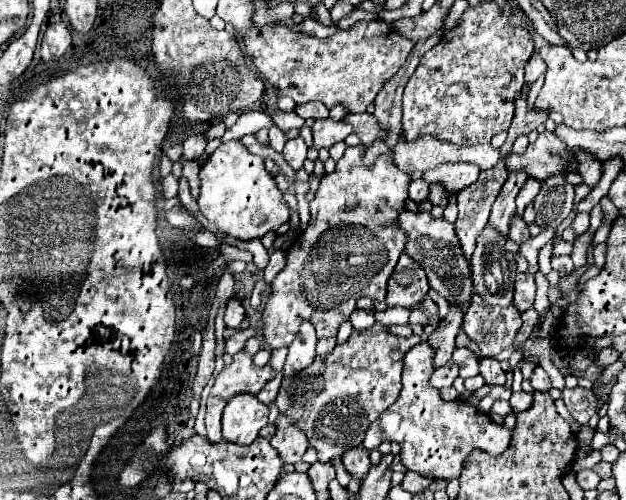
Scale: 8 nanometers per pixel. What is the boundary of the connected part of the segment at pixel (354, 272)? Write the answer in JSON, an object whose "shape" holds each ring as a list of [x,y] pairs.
{"shape":[[[363,146],[347,148],[345,152],[347,160],[343,154],[343,158],[337,162],[335,172],[323,176],[321,186],[315,192],[315,200],[311,202],[309,224],[285,252],[285,268],[271,282],[271,294],[261,312],[263,342],[271,350],[289,346],[291,340],[295,340],[303,320],[309,320],[315,326],[317,338],[323,340],[337,334],[337,328],[351,316],[361,296],[369,296],[379,302],[385,300],[387,280],[403,252],[405,232],[399,228],[397,216],[407,200],[407,188],[411,182],[409,172],[401,172],[391,162],[389,154],[381,154],[371,168],[365,168],[361,164]]]}

